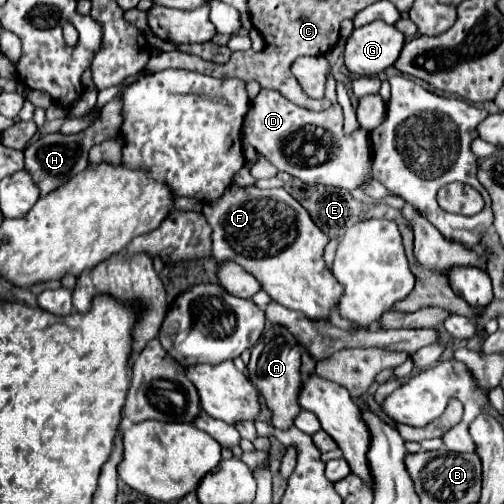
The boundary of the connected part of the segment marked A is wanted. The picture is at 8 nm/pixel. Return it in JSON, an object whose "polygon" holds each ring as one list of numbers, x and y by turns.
{"polygon":[[276,327,276,329,278,329,278,335,264,335,252,347,252,357,248,361,248,379,258,389,260,397,270,409,272,425,276,429,290,429,294,425,296,415,300,413,298,393,302,387,302,377,300,377,302,347,292,335,288,335,288,331,284,331,284,327]]}

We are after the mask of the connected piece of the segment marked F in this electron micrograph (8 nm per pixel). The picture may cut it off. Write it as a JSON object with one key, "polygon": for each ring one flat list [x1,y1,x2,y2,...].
{"polygon":[[232,185,216,203,204,203,202,211,212,227,214,261,232,259,240,263,258,279,272,301,302,311,312,321,328,321,330,309,338,305,344,293,322,259,330,239,288,191]]}

